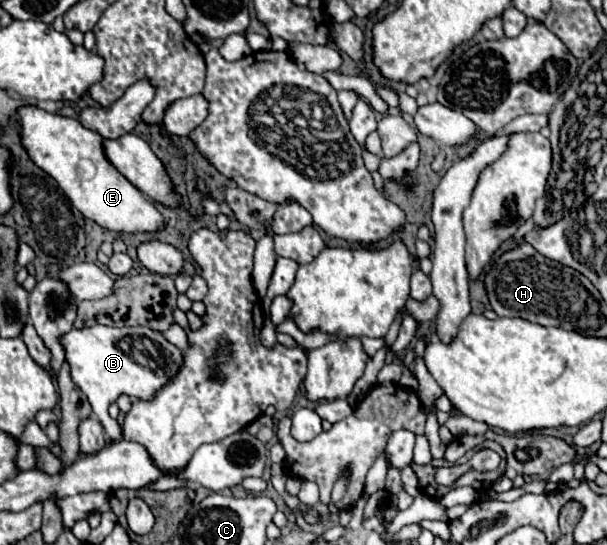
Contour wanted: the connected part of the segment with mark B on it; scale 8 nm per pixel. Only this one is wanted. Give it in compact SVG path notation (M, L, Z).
M95 325L85 329L73 329L63 335L65 357L71 365L71 377L79 389L87 395L93 417L101 421L105 433L111 441L121 439L117 421L107 413L109 405L117 401L119 395L129 395L135 399L153 399L161 385L167 385L181 369L183 351L169 343L161 331L149 327L107 327Z

